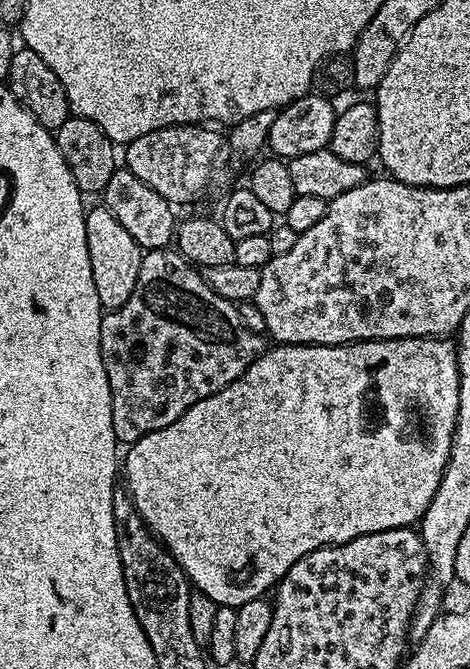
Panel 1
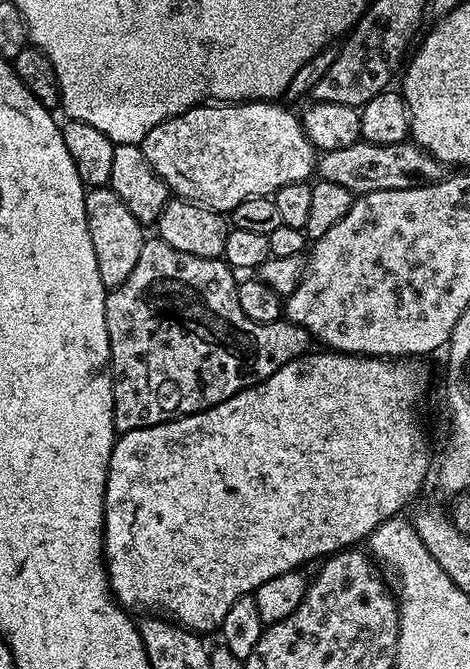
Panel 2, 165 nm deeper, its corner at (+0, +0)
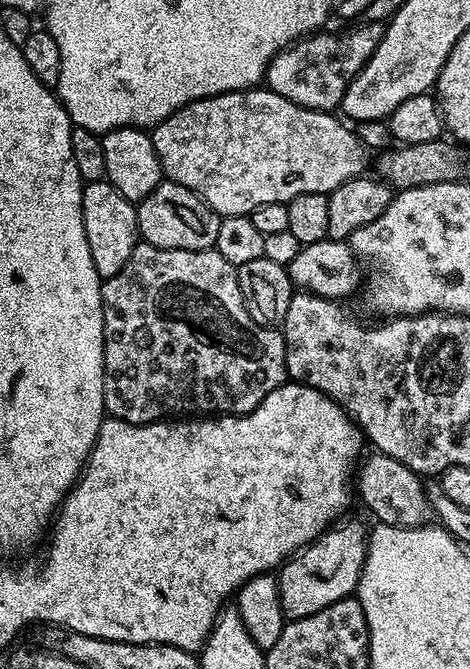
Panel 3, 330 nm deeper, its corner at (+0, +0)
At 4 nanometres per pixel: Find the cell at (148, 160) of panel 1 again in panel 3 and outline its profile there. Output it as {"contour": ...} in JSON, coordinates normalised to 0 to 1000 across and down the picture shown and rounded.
{"contour":[[[547,129],[517,138],[483,138],[404,152],[334,185],[319,202],[340,238],[343,259],[415,287],[462,323],[474,326],[526,323],[549,308],[566,308],[566,302],[611,305],[634,290],[696,290],[728,278],[728,272],[777,262],[781,251],[774,250],[787,245],[785,223],[738,188],[704,166],[645,161]]]}

